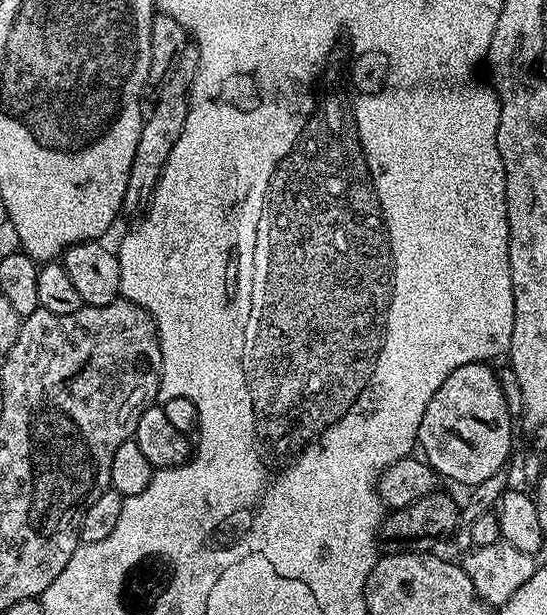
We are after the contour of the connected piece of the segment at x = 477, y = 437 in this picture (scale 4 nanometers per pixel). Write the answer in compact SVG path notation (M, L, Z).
M476 361L453 369L441 381L441 389L433 393L429 405L425 405L419 426L417 443L422 458L435 470L436 476L444 475L455 483L464 483L467 489L502 472L511 455L513 411L507 407L498 374L487 367L490 366L486 362Z

